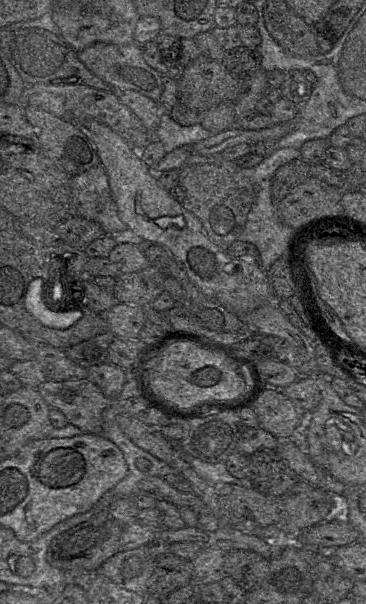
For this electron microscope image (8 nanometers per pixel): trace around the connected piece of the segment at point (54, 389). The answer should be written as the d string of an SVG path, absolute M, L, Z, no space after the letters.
M69 379L69 380L63 380L63 381L51 381L51 380L46 380L42 385L38 387L38 391L44 401L47 403L47 405L50 408L55 408L59 410L67 419L68 423L78 427L83 433L90 433L90 434L101 434L102 429L103 429L103 412L104 410L110 406L110 404L113 401L117 401L118 399L109 399L107 396L104 395L104 393L101 391L99 387L97 387L93 382L91 382L88 379Z

